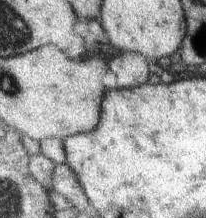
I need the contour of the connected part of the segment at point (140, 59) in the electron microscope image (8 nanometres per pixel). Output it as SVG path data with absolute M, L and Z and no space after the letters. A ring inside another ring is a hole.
M117 52L109 67L116 75L117 87L121 89L139 87L151 81L148 59L141 53Z

